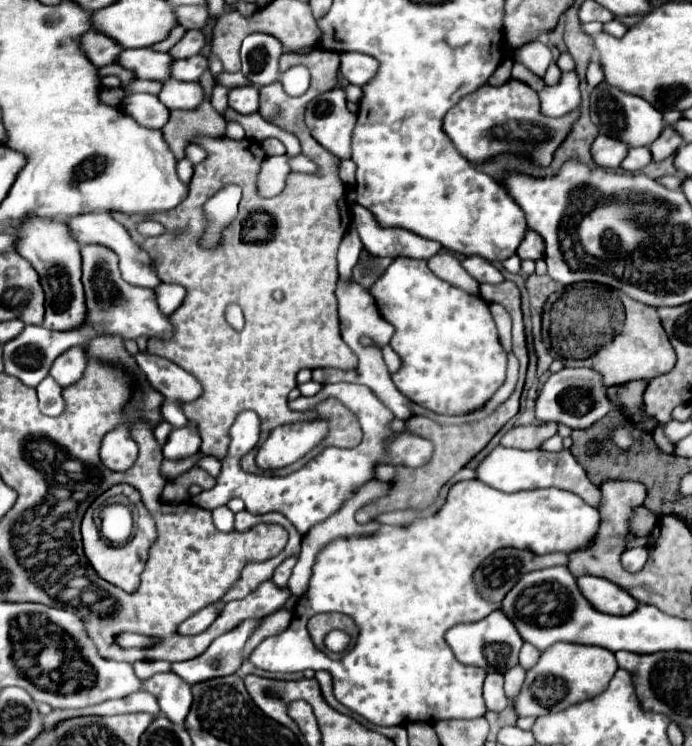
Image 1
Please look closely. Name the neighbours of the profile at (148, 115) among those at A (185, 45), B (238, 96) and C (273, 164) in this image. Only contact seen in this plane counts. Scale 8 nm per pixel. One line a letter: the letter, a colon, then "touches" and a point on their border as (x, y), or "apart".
A: apart
B: apart
C: apart

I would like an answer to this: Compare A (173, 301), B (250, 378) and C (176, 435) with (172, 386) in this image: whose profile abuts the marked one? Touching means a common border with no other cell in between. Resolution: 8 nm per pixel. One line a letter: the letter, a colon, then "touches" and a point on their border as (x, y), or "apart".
A: apart
B: touches (185, 371)
C: apart

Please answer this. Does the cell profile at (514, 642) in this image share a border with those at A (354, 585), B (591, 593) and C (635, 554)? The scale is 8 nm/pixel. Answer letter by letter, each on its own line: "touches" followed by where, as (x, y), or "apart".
A: touches (451, 648)
B: apart
C: apart

